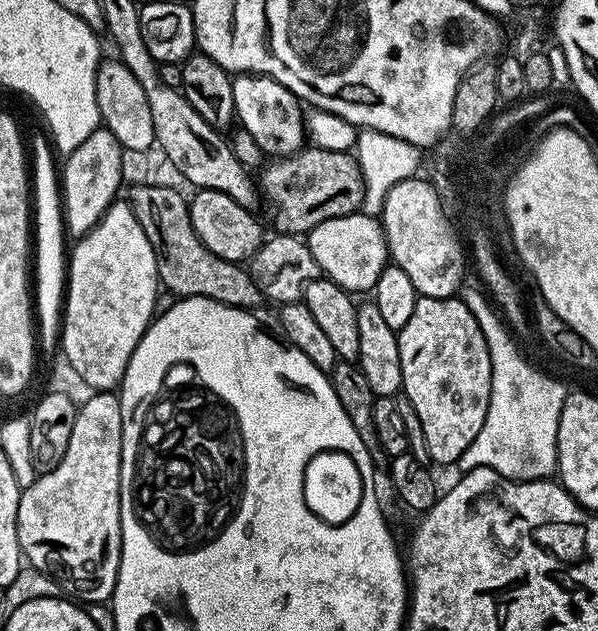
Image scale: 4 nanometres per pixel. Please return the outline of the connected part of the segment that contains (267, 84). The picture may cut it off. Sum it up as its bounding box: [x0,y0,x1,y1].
[233,74,307,157]

